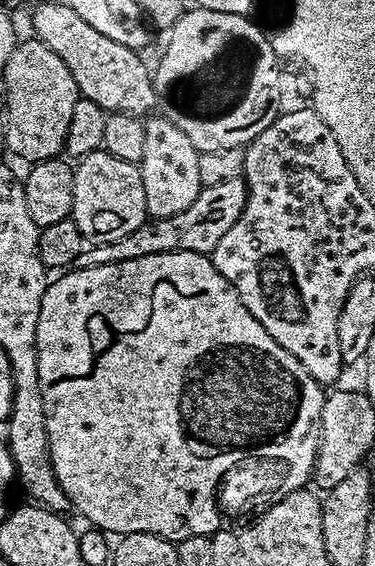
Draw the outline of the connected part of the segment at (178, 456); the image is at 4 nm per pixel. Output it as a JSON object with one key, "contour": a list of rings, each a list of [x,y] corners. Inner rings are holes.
{"contour":[[[170,252],[169,254],[149,254],[145,258],[133,258],[125,262],[113,262],[105,266],[93,266],[92,268],[76,268],[64,271],[62,274],[50,281],[45,290],[45,294],[41,298],[41,314],[37,318],[37,378],[41,382],[41,402],[45,402],[45,430],[47,431],[47,445],[49,446],[49,454],[51,455],[51,465],[53,466],[53,474],[57,478],[57,482],[61,486],[61,490],[65,490],[65,494],[69,498],[71,508],[79,511],[81,515],[87,519],[88,525],[94,526],[108,534],[119,532],[120,537],[129,534],[153,534],[160,536],[162,540],[177,542],[181,538],[193,538],[194,536],[211,536],[215,534],[215,508],[212,503],[213,489],[219,472],[223,472],[223,468],[227,468],[227,464],[235,464],[235,460],[243,460],[243,456],[283,456],[283,460],[287,460],[287,464],[291,464],[291,484],[299,487],[299,480],[303,480],[303,476],[313,476],[315,470],[315,455],[319,449],[319,423],[321,422],[321,410],[323,409],[323,401],[325,399],[325,388],[312,378],[309,370],[305,370],[305,366],[301,366],[301,362],[297,362],[297,358],[293,358],[293,354],[289,354],[289,350],[285,350],[285,346],[281,346],[269,334],[269,330],[265,330],[265,326],[261,326],[261,322],[257,322],[257,318],[253,318],[253,314],[249,314],[249,310],[245,310],[245,306],[241,302],[241,298],[237,294],[237,290],[224,278],[210,258],[210,255],[202,256],[196,252]]]}

